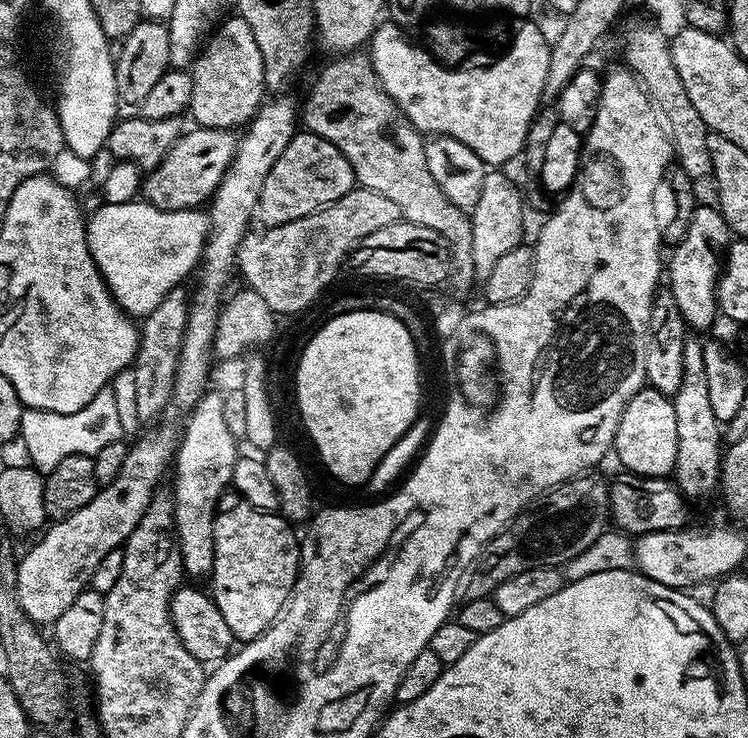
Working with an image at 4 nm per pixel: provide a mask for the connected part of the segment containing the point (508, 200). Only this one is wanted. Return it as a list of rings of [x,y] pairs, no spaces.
[[[489,170],[486,179],[482,181],[482,194],[478,194],[478,202],[470,210],[474,236],[474,270],[477,277],[488,276],[490,269],[525,239],[524,212],[525,200],[518,184],[516,186],[504,170]]]

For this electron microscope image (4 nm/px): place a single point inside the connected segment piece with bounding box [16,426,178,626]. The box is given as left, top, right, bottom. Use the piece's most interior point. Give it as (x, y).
(60, 566)

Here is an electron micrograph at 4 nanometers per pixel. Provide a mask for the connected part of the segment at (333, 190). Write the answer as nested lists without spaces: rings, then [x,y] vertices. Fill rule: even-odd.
[[[300,130],[286,150],[278,154],[274,166],[270,166],[270,174],[266,174],[262,182],[262,194],[256,204],[255,215],[264,228],[282,226],[286,222],[294,222],[294,218],[306,218],[306,214],[314,214],[330,202],[338,202],[338,198],[342,198],[342,194],[355,184],[354,170],[338,146],[326,142],[326,138],[318,138],[318,134]]]

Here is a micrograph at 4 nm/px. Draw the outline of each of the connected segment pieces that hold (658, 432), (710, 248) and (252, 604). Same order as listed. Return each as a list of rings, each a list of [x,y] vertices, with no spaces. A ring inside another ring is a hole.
[[[647,386],[630,398],[625,406],[614,441],[614,456],[620,459],[621,469],[634,476],[667,477],[675,469],[678,458],[678,422],[669,397]]]
[[[716,206],[693,207],[687,220],[684,237],[677,242],[672,257],[666,260],[666,288],[672,293],[674,302],[678,302],[678,310],[689,329],[708,328],[718,320],[716,282],[720,278],[722,253],[730,243],[730,233],[724,215]]]
[[[234,490],[225,491],[216,503],[210,595],[237,641],[256,640],[272,627],[295,589],[301,541],[292,528],[283,516],[250,506]]]

